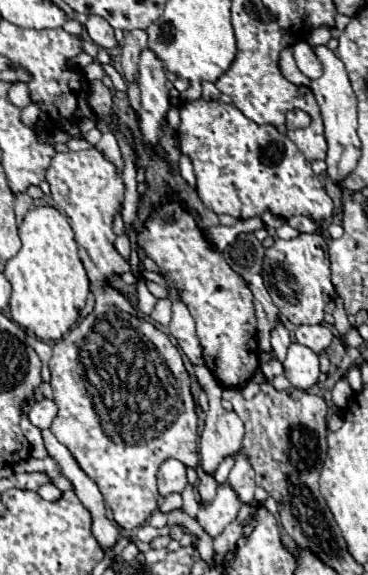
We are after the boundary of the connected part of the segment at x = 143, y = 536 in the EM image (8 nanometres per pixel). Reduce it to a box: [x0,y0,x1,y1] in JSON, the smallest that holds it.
[137,523,165,543]

